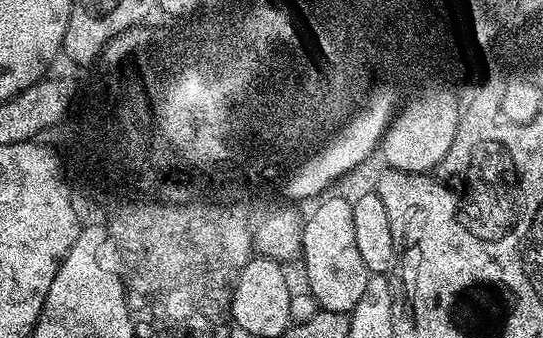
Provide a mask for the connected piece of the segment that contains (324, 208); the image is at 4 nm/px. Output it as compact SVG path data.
M334 195L331 199L323 198L318 208L311 215L305 216L302 224L302 254L300 263L306 266L306 283L314 294L317 306L324 311L350 312L360 301L361 294L368 285L371 273L366 270L365 263L356 247L355 230L353 228L353 205L349 198L341 199Z

